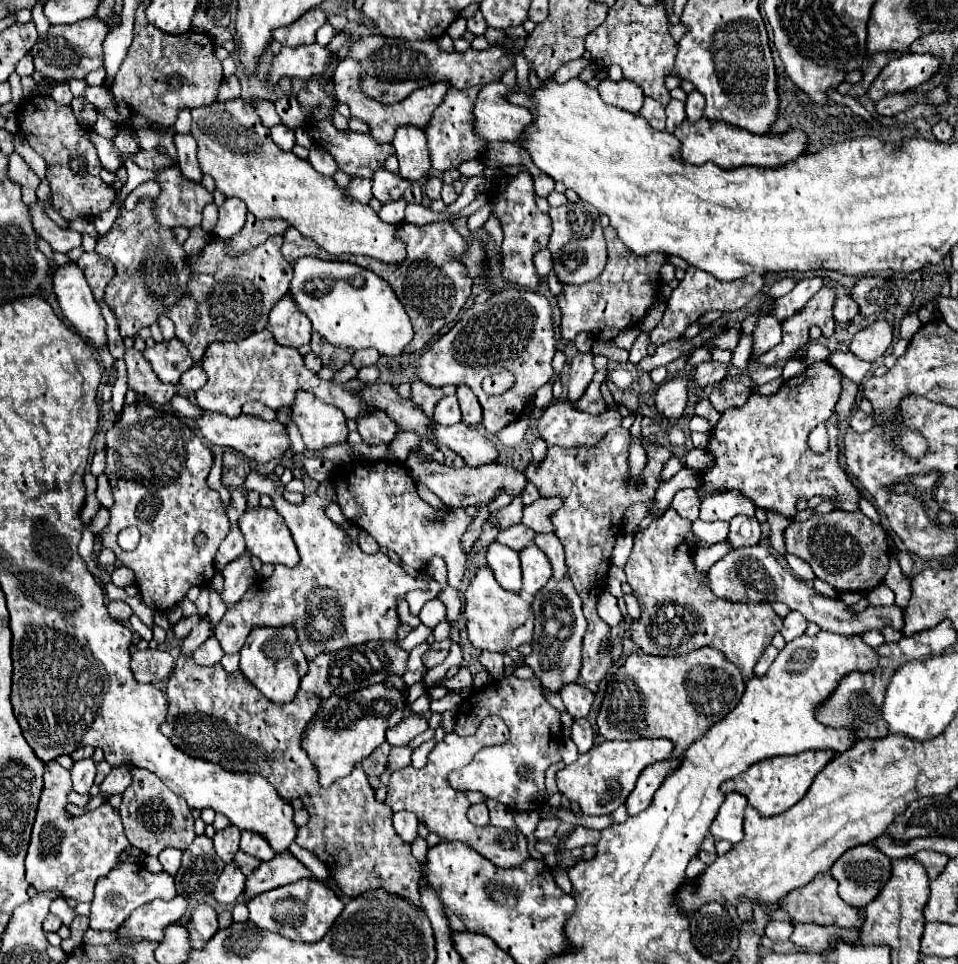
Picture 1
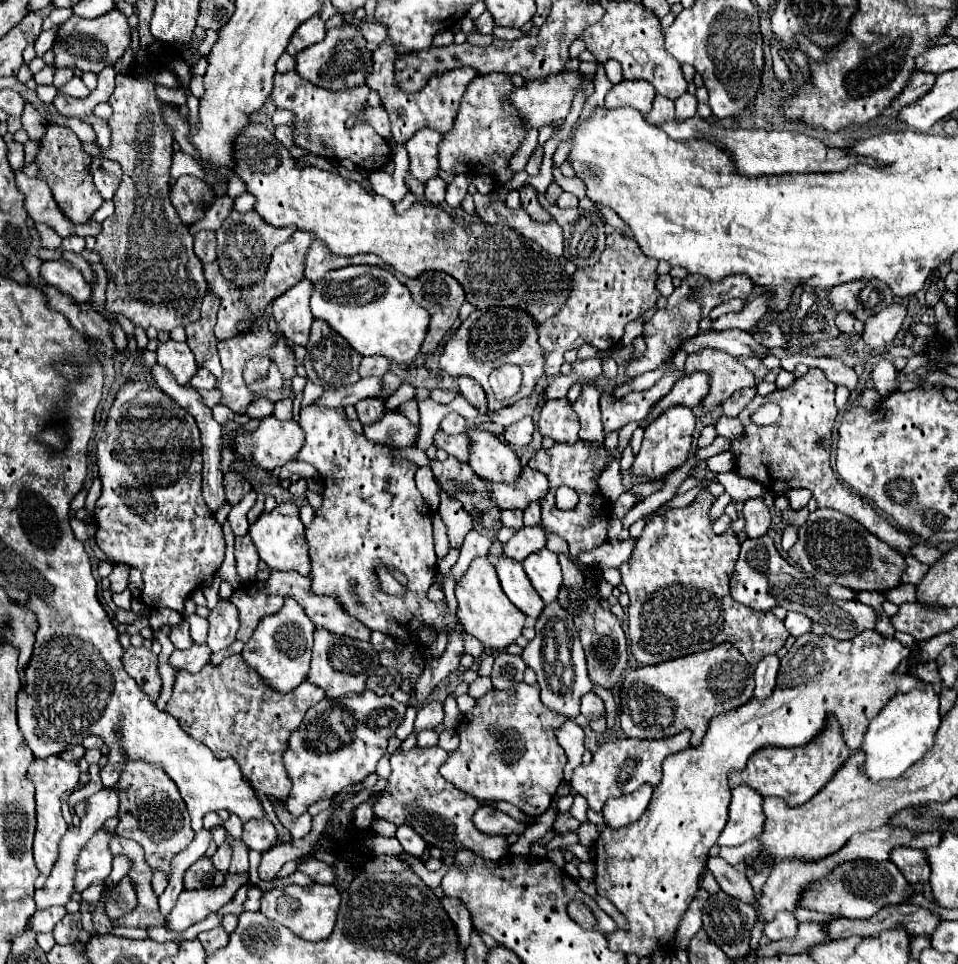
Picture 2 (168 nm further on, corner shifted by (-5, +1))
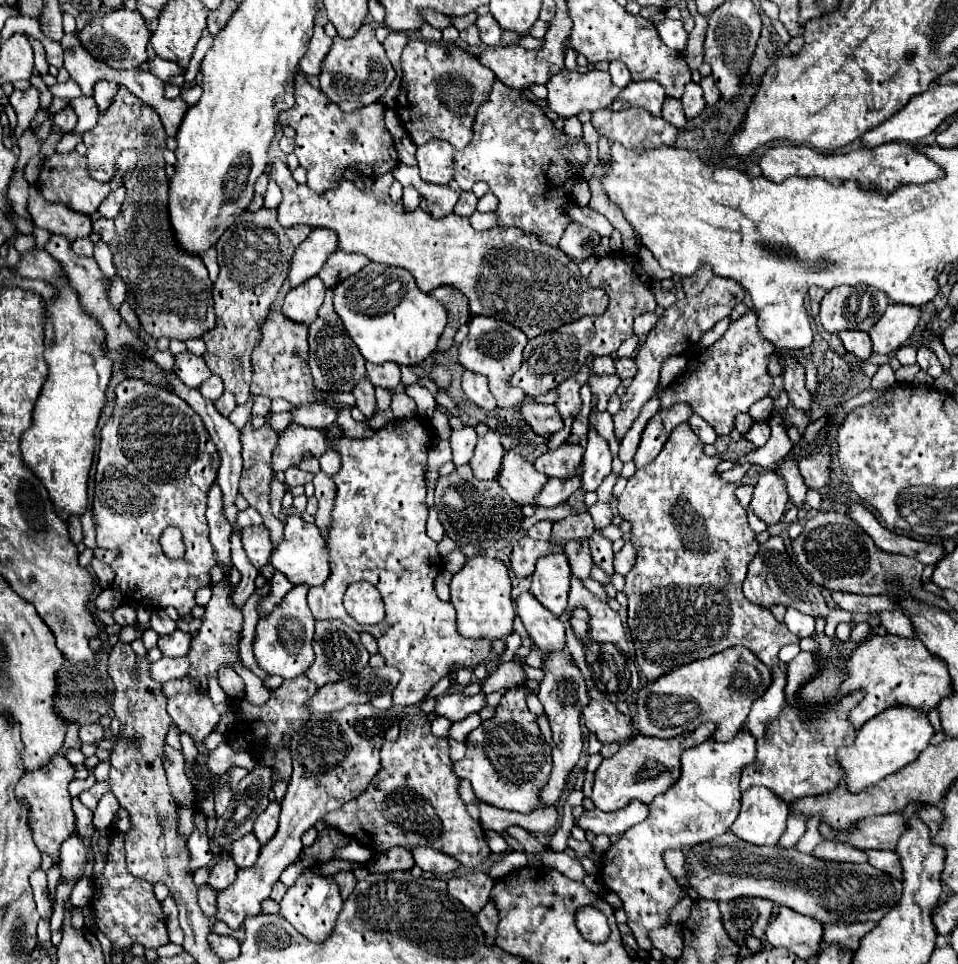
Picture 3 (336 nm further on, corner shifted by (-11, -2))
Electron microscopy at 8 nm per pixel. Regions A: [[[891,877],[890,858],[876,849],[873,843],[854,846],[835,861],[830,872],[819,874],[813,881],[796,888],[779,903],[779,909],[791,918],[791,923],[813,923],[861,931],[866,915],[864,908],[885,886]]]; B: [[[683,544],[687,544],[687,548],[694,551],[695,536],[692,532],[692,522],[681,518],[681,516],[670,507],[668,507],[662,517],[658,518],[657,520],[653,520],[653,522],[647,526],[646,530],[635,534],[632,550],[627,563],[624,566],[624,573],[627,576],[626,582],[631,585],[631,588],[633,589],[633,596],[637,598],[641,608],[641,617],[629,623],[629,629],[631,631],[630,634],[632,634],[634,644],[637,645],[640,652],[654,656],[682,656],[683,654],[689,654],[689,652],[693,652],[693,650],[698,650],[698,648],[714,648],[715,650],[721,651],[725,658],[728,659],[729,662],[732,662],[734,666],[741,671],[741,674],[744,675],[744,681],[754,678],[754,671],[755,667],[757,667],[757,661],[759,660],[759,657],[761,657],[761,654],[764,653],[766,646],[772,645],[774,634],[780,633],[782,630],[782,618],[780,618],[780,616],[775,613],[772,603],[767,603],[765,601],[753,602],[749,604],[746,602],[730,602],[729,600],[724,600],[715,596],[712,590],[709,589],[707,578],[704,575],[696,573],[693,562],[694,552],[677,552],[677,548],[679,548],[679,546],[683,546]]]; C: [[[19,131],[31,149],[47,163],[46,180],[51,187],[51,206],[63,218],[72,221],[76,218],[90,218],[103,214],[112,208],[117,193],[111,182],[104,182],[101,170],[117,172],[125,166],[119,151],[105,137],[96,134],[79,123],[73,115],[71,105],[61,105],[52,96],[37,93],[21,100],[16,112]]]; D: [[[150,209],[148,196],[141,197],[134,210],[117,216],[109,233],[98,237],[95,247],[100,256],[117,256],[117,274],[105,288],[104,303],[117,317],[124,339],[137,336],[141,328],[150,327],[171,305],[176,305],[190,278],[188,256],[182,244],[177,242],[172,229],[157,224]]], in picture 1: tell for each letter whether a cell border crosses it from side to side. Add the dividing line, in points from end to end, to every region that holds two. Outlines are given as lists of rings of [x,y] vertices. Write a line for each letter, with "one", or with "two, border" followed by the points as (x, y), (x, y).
A: two, border (830, 872), (838, 884), (838, 895), (850, 905), (863, 908)
B: one
C: two, border (91, 131), (89, 133), (89, 140), (93, 144), (100, 164), (104, 168)
D: one

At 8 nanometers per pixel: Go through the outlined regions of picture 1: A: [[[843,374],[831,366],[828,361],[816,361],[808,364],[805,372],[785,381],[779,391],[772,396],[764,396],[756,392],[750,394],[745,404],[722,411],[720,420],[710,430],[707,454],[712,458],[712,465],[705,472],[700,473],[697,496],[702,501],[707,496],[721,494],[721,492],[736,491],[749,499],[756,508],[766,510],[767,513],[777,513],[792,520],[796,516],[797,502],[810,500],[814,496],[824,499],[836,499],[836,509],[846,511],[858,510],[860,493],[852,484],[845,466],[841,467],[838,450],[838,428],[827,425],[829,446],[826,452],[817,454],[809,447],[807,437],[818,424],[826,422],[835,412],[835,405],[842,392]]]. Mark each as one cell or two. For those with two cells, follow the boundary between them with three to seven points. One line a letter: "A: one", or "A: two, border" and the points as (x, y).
A: one

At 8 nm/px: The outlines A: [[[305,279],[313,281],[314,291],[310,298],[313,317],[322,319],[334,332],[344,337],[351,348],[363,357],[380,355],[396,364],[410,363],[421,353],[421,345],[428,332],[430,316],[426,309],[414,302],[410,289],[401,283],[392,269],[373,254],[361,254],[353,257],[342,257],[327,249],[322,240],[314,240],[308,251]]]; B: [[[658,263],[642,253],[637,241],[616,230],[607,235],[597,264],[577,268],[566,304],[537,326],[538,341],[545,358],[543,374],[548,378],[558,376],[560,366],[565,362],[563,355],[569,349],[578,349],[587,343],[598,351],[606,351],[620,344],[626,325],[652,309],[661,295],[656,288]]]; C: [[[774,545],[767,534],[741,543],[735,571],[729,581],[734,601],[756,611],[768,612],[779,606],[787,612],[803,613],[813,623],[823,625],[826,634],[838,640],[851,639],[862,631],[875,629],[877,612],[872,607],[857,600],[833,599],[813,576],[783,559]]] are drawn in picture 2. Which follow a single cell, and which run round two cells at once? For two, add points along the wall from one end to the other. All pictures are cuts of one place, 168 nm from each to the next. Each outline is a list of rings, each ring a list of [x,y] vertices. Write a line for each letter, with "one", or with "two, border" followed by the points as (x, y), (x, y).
A: two, border (385, 267), (365, 263), (349, 264), (330, 270), (314, 283)
B: one
C: one

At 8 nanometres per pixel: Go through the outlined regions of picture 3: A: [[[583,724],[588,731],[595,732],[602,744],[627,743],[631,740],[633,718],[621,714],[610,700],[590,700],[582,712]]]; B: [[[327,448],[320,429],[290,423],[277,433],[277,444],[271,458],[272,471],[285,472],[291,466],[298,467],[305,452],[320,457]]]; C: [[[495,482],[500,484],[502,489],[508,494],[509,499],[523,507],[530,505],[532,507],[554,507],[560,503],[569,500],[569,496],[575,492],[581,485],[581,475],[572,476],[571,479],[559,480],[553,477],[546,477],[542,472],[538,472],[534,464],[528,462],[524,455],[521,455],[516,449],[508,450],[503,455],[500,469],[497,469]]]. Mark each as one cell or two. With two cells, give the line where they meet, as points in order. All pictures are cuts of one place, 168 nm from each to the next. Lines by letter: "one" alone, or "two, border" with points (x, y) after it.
A: one
B: one
C: two, border (548, 477), (535, 495), (534, 500), (537, 505)

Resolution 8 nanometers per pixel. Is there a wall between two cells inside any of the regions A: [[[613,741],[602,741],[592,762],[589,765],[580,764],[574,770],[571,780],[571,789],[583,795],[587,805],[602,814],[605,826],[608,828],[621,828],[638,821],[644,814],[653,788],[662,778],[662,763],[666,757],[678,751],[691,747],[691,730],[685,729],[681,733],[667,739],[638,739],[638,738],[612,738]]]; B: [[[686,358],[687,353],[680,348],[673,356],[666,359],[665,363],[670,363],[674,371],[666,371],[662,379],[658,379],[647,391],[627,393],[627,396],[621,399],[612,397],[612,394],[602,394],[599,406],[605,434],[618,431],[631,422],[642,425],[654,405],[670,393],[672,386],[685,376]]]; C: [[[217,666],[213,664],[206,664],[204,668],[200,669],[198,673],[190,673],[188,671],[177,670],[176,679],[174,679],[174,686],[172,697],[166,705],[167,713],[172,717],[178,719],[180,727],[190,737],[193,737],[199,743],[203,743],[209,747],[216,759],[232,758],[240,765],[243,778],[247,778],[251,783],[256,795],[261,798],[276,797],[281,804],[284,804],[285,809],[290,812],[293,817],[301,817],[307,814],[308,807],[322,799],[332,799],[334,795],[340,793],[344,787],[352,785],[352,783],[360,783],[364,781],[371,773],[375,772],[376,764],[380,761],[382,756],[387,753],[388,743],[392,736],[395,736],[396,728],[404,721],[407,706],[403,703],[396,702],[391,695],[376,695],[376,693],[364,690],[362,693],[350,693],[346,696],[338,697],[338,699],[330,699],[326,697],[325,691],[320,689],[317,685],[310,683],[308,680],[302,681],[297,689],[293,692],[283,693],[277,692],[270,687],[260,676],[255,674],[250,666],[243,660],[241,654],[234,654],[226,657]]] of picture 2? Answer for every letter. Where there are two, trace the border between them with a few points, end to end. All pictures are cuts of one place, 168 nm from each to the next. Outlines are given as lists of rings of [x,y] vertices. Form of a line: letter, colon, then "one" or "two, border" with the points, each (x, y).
A: two, border (652, 788), (648, 783), (645, 783), (625, 795), (610, 797), (603, 804), (601, 812)
B: one
C: two, border (326, 697), (304, 714), (287, 738), (281, 760), (290, 788), (284, 803)

